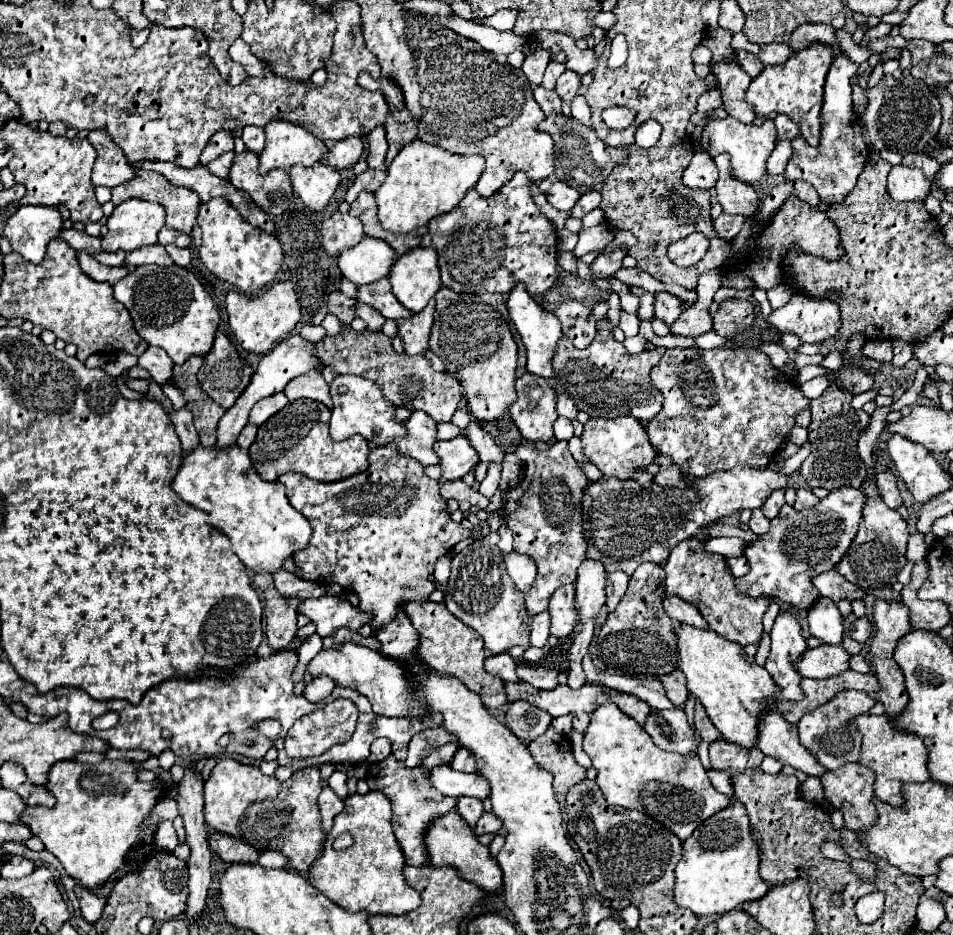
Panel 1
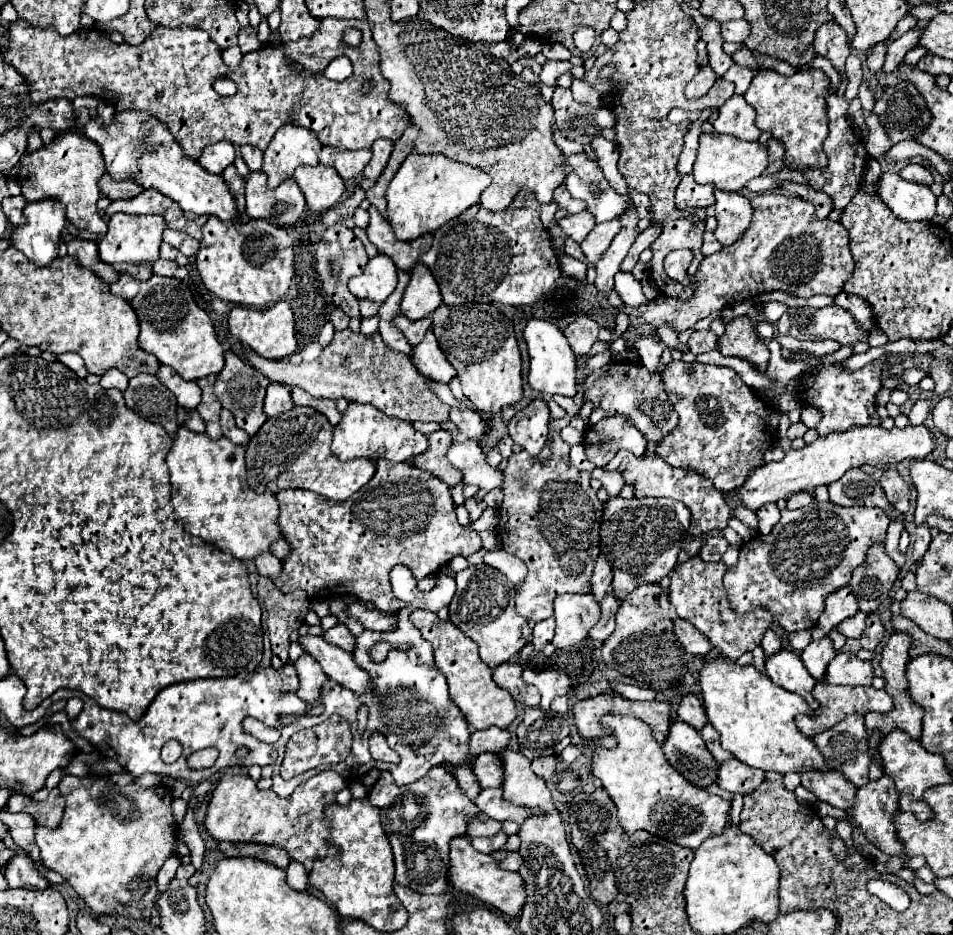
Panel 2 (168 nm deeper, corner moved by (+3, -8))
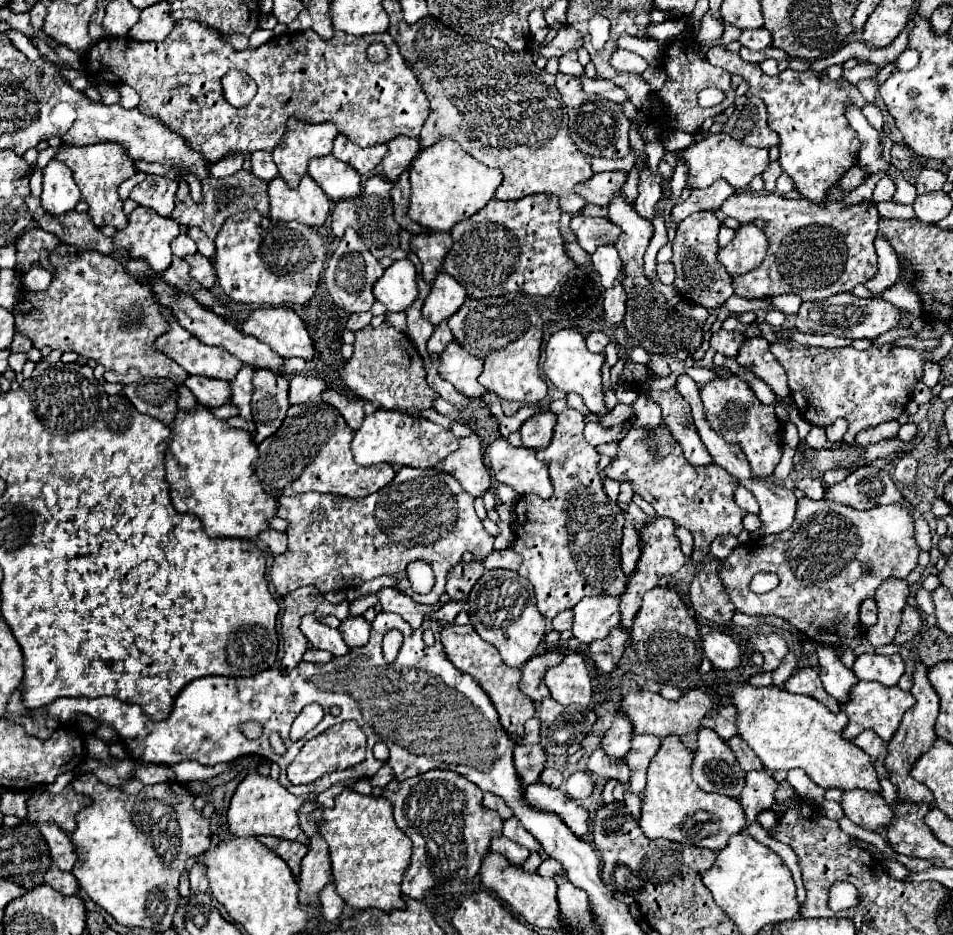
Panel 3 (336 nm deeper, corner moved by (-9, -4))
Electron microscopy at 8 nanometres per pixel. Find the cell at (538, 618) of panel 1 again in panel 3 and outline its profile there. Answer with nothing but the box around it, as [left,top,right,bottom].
[552,610,572,632]

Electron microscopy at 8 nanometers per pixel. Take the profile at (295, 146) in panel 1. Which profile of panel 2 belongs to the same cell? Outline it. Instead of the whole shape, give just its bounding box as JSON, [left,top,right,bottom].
[262,124,322,188]

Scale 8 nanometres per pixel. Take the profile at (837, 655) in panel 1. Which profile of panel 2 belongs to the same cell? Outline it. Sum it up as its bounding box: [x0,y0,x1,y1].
[826,652,874,686]

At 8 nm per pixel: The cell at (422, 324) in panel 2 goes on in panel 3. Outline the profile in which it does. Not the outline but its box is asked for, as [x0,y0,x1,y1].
[428,322,452,354]

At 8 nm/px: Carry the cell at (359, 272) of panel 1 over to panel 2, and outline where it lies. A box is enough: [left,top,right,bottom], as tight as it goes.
[348,254,396,304]

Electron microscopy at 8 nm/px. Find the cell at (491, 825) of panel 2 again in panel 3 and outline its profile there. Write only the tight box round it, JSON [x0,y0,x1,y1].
[504,816,540,852]

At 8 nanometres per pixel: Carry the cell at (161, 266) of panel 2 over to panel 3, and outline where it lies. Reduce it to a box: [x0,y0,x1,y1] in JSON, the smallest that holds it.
[184,254,216,288]

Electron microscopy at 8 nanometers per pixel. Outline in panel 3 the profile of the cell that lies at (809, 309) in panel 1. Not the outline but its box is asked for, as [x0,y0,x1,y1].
[796,294,900,338]

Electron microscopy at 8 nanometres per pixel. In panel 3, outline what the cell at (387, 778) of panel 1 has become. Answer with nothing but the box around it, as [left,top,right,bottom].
[384,770,502,898]

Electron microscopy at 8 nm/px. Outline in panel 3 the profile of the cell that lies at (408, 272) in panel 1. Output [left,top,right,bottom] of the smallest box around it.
[422,272,466,324]

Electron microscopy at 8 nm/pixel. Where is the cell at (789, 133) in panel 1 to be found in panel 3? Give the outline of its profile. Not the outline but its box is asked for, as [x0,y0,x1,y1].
[762,162,782,192]

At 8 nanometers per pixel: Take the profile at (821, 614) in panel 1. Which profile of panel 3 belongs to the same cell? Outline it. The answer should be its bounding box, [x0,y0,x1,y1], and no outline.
[816,644,858,704]

